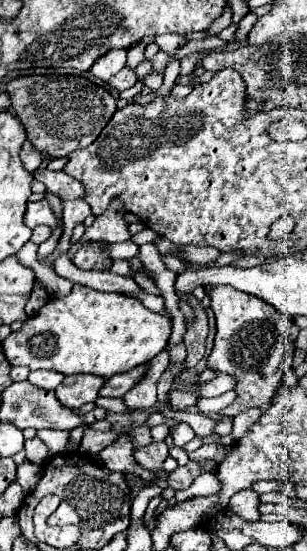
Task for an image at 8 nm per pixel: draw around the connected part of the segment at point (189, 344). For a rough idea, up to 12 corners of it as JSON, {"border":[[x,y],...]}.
{"border":[[190,297],[196,319],[184,335],[188,357],[184,369],[204,357],[208,317],[196,297]]}

